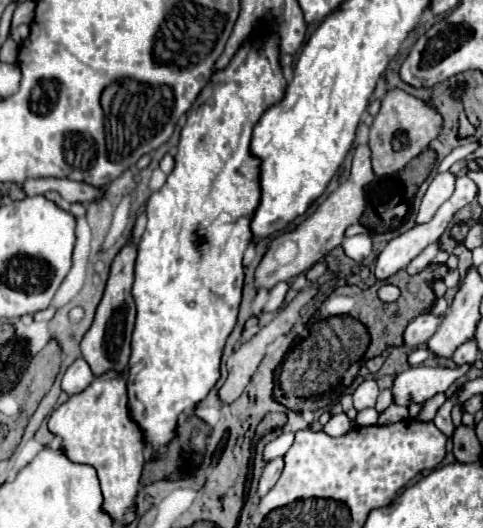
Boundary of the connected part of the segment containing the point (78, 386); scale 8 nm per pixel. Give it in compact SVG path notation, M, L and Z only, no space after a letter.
M80 357L76 359L64 373L62 377L62 391L66 391L68 395L76 395L76 393L82 393L90 383L92 383L94 375L88 367L88 363Z

